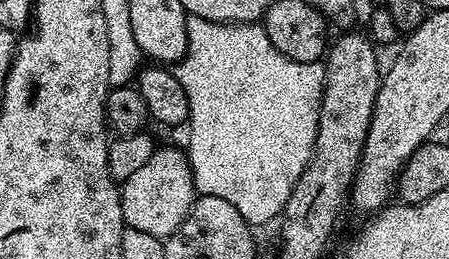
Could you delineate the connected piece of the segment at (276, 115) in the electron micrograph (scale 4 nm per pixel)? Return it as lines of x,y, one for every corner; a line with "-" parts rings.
191,17
187,20
187,53
179,60
173,74
185,89
185,97
189,101
189,126
186,128
188,131
185,150
187,160
191,162
196,192
199,195
212,195
229,201
229,205
233,205
233,209
237,209
237,213
241,213
241,217
245,217
245,221
252,225
267,223
270,219
278,220
289,201
289,193
293,193
293,185
297,185
297,181
309,161
311,150
315,144
319,106
323,100
323,82
327,76
324,64
322,62
302,63
285,57
268,37
266,26
260,25
258,22
214,23
208,19

